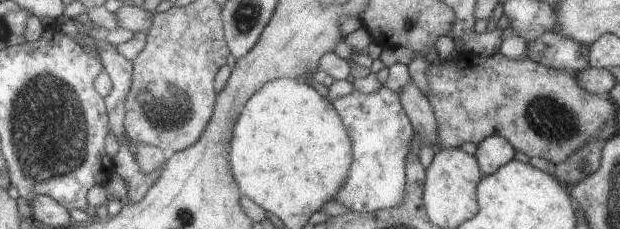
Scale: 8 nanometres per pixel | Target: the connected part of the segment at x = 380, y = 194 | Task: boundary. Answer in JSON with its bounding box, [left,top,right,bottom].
[332,85,416,213]

